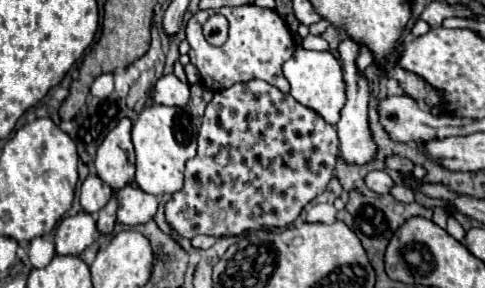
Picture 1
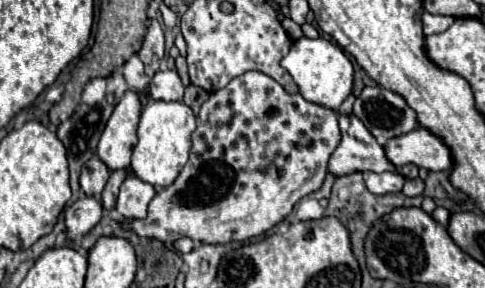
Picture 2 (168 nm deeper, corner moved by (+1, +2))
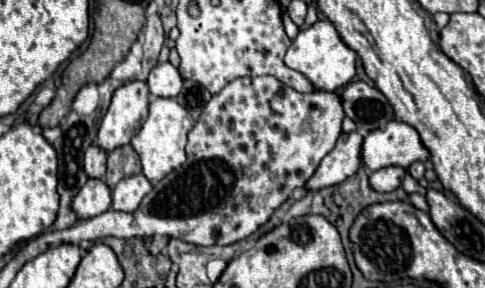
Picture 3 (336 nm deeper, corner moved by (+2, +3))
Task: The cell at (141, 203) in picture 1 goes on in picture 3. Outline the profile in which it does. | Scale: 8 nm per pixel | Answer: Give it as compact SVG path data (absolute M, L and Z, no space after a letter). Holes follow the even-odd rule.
M136 174L136 176L128 176L124 180L120 180L114 190L112 190L112 208L120 210L120 212L134 212L142 198L152 190L150 182L146 180L144 174Z

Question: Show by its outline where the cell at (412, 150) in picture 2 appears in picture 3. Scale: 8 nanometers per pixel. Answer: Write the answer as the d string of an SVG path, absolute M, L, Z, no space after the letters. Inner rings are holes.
M390 122L384 130L374 130L364 138L362 162L370 170L388 166L408 168L412 162L428 162L430 152L422 144L416 128L406 122Z

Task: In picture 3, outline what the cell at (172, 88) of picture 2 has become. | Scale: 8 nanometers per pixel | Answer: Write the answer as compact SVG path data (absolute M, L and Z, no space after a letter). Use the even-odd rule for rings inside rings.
M158 64L150 70L148 76L148 88L154 96L162 98L176 98L180 88L182 88L182 76L180 72L170 64Z

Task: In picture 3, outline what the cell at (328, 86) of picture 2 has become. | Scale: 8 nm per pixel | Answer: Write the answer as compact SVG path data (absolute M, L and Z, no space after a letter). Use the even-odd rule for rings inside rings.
M318 20L308 30L298 32L298 36L292 40L292 46L288 48L284 56L284 64L302 76L308 78L308 82L322 92L338 92L344 88L356 74L356 52L350 50L342 38L338 36L336 28L328 20Z

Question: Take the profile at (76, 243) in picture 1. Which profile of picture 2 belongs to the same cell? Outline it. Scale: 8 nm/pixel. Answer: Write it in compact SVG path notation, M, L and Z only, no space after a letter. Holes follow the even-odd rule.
M83 195L65 211L65 225L69 239L81 239L87 235L103 217L103 205L99 199Z

